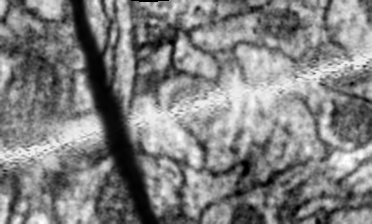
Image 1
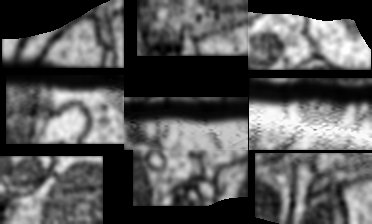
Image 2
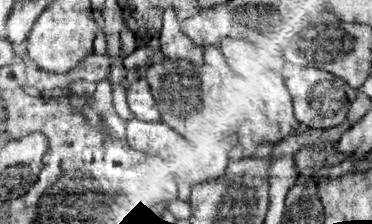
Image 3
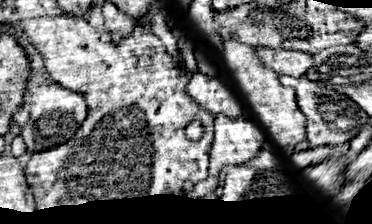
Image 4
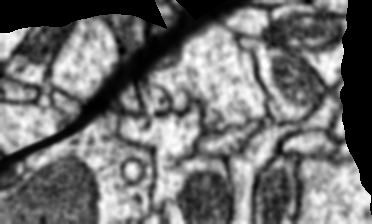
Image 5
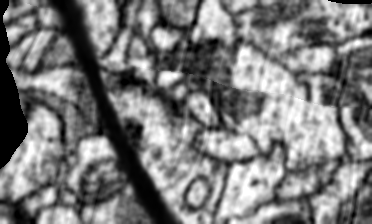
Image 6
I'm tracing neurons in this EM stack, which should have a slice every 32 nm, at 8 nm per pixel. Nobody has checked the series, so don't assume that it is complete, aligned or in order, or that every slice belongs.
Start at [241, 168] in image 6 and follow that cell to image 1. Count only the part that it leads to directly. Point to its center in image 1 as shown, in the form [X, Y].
[203, 188]

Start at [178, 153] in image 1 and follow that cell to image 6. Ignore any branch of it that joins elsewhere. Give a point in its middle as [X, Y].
[220, 142]

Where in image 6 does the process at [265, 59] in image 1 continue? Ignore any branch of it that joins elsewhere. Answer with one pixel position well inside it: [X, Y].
[318, 59]

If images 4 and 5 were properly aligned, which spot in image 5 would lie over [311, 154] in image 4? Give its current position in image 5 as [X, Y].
[281, 128]

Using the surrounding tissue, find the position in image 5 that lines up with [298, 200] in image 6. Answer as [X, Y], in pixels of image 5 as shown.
[215, 160]

